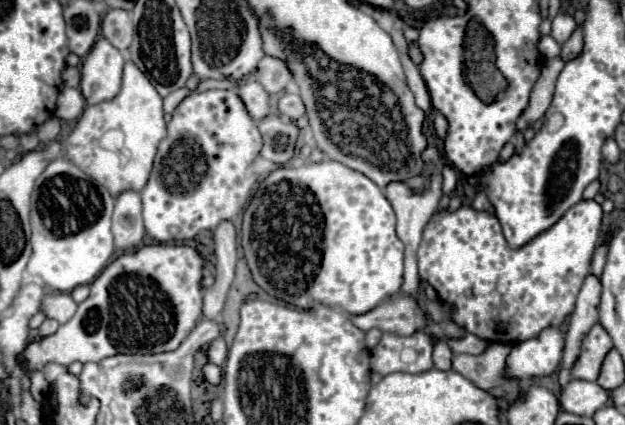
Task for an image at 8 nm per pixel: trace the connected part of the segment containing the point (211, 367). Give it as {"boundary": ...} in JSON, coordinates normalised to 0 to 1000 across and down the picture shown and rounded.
{"boundary":[[[330,854],[326,859],[326,887],[330,887],[333,901],[352,906],[355,901],[355,868],[349,859],[342,859],[342,854]]]}

